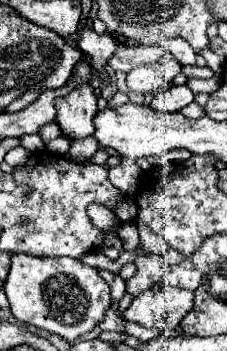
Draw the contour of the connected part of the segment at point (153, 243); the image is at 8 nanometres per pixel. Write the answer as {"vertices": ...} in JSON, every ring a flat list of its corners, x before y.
{"vertices":[[138,225,138,231,140,231,140,247,144,247,146,251,150,251,150,253,158,253,158,255,164,255,164,253,170,249,170,245,168,245,160,235,152,233,148,227]]}

